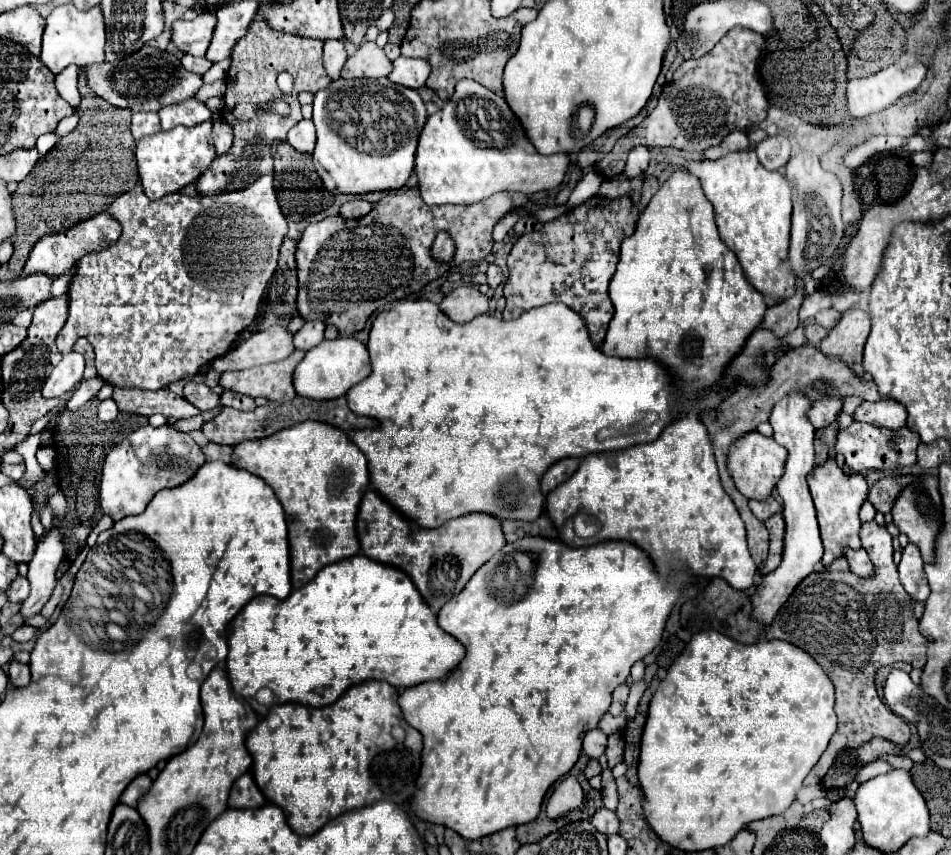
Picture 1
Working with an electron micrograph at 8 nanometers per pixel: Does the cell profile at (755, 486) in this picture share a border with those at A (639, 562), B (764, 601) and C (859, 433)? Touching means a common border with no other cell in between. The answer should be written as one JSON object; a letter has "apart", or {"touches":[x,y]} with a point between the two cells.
{"A":"apart","B":{"touches":[786,458]},"C":"apart"}

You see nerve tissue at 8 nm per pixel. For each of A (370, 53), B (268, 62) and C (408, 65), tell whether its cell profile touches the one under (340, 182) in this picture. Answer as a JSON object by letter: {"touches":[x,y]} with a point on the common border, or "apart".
{"A":{"touches":[350,78]},"B":{"touches":[323,87]},"C":{"touches":[400,84]}}

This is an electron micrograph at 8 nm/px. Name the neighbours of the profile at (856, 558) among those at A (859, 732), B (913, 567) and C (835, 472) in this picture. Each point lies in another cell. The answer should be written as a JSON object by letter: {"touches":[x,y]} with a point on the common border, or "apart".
{"A":{"touches":[870,561]},"B":"apart","C":{"touches":[851,548]}}

